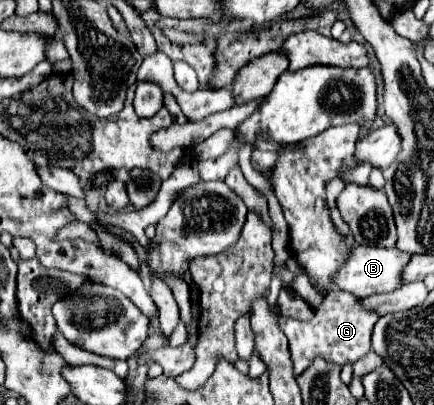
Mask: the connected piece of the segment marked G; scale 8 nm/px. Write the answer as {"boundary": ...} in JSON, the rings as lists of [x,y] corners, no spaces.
{"boundary":[[[331,290],[327,298],[323,300],[321,308],[315,312],[313,320],[309,322],[299,322],[299,320],[281,316],[279,328],[289,340],[295,374],[301,374],[305,368],[309,368],[315,356],[323,356],[325,360],[335,362],[339,366],[343,366],[345,362],[355,362],[361,356],[365,356],[371,350],[371,330],[377,318],[379,316],[375,316],[375,312],[365,312],[359,306],[357,296],[343,290]]]}

